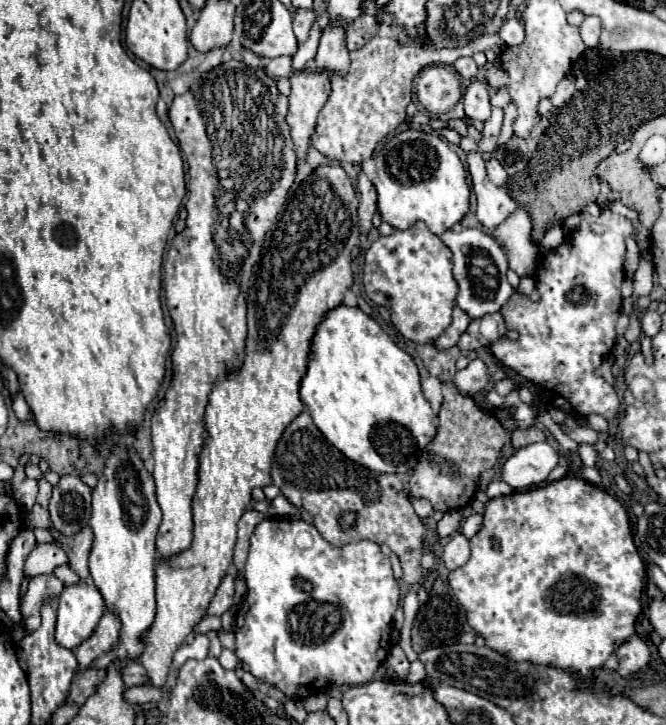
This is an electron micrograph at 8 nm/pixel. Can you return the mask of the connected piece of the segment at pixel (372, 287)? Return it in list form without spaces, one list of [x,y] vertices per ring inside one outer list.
[[[416,223],[406,231],[394,231],[388,237],[378,237],[366,251],[364,289],[374,303],[390,311],[394,327],[406,339],[430,343],[452,321],[456,299],[452,251],[424,223]]]

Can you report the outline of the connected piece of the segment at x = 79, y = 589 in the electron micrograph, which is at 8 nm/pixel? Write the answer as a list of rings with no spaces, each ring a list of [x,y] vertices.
[[[80,581],[64,587],[58,597],[56,643],[66,649],[76,649],[92,635],[104,611],[104,599],[94,585]]]

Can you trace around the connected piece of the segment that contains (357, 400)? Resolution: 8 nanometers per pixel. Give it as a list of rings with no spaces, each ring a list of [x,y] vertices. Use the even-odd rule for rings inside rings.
[[[338,305],[320,321],[312,337],[306,373],[300,381],[300,399],[312,415],[314,425],[336,449],[340,449],[348,459],[376,473],[410,475],[408,471],[416,465],[420,451],[428,445],[428,439],[432,439],[436,431],[434,413],[422,395],[420,375],[414,359],[400,349],[360,307]]]

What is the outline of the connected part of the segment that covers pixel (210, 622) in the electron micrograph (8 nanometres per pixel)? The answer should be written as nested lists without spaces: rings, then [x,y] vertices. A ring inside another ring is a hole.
[[[204,617],[194,625],[194,631],[184,639],[184,645],[190,645],[196,635],[208,633],[208,631],[218,631],[220,629],[220,617]]]

